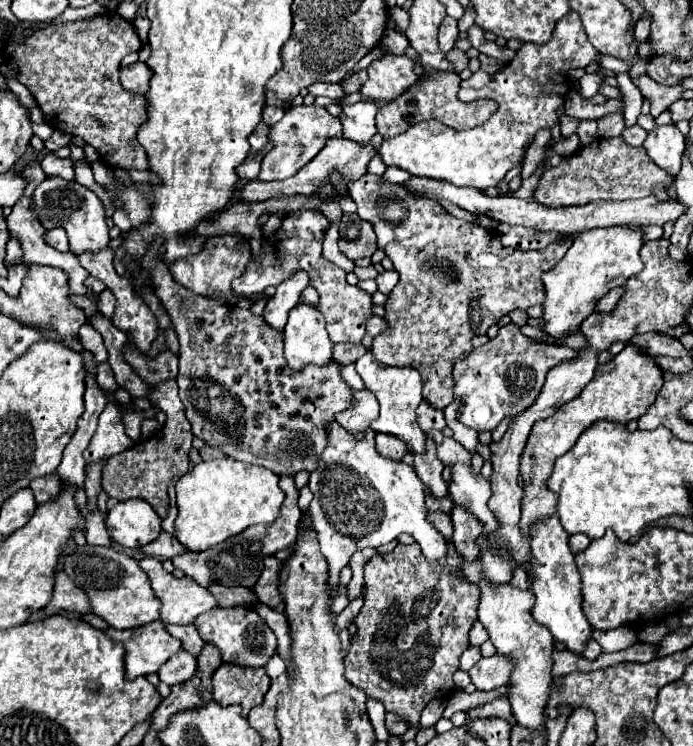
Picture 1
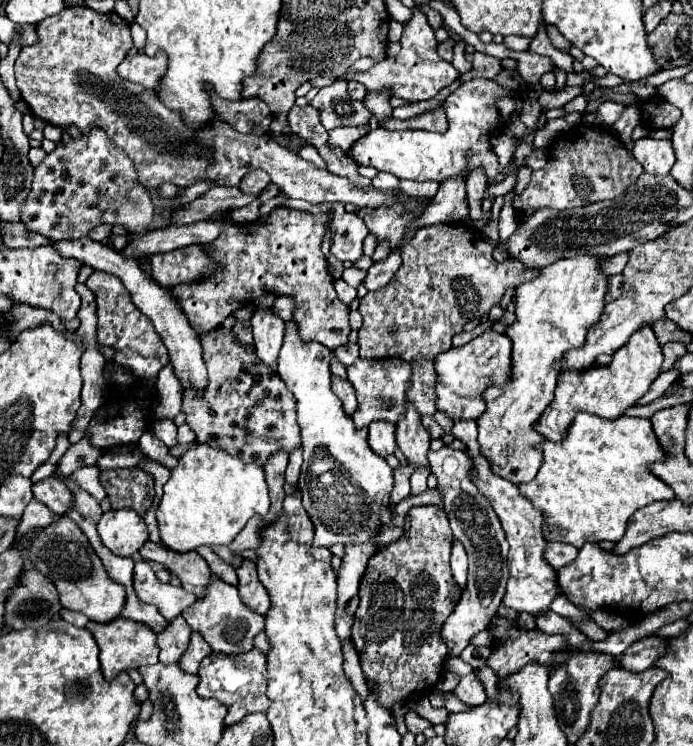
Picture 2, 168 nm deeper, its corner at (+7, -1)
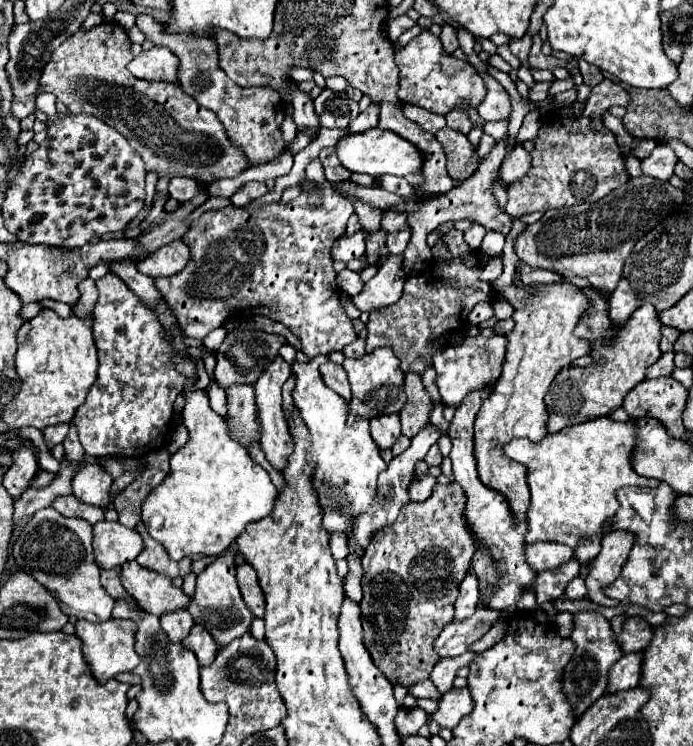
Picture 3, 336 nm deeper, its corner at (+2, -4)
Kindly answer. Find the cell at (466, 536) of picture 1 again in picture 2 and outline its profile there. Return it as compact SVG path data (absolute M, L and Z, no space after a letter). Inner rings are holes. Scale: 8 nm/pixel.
M458 541L452 547L452 575L460 585L460 589L464 589L468 575L468 561L466 561L466 551L462 549L462 545L458 545Z

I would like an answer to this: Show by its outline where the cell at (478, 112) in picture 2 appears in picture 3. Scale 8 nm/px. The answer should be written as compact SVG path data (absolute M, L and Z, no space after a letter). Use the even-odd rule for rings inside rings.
M371 128L361 134L347 134L337 142L337 156L341 164L359 174L371 174L371 176L381 176L381 174L395 174L395 176L407 176L407 174L419 174L423 168L423 152L401 138L395 132L381 130L381 128Z

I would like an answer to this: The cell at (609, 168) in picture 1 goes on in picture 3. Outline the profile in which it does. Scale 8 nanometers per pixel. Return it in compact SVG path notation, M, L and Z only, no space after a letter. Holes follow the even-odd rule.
M604 79L591 90L587 106L579 118L551 118L547 126L541 126L535 138L535 150L531 152L533 166L517 182L509 184L509 202L505 212L509 216L523 216L531 212L547 212L551 208L569 208L575 204L601 200L607 192L625 184L631 176L625 170L625 162L615 140L615 134L603 126L602 116L611 106L627 106L629 94L615 82Z

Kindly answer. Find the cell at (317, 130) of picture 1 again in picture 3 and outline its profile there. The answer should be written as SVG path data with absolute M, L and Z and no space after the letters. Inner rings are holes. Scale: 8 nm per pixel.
M247 182L231 196L231 202L233 202L233 206L241 208L241 206L247 206L249 202L253 202L255 198L265 196L265 194L267 194L267 186L263 182Z

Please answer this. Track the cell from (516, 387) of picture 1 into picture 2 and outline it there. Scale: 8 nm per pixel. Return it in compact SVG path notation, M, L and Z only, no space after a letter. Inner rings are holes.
M488 329L480 337L472 339L462 347L452 347L446 353L440 353L436 361L436 407L444 411L450 419L478 419L486 403L482 399L482 391L488 385L504 385L510 379L510 353L512 341L504 333L496 333Z

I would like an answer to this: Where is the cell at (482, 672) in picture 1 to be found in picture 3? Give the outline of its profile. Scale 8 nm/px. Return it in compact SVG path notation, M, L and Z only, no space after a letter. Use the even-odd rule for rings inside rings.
M451 688L449 692L443 694L439 702L439 710L433 714L433 720L441 728L455 728L463 716L467 716L473 708L471 692L467 688Z

